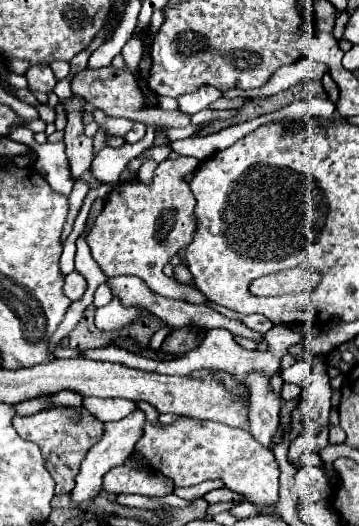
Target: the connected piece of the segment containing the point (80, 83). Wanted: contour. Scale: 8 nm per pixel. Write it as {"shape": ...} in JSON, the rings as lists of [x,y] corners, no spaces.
{"shape":[[[102,67],[102,69],[84,69],[72,79],[72,93],[84,97],[92,107],[102,109],[106,115],[112,117],[126,117],[140,121],[144,125],[156,125],[156,127],[188,127],[190,125],[190,115],[184,115],[180,109],[174,111],[164,111],[160,105],[148,103],[148,97],[140,89],[138,81],[132,77],[128,69],[114,69]]]}

